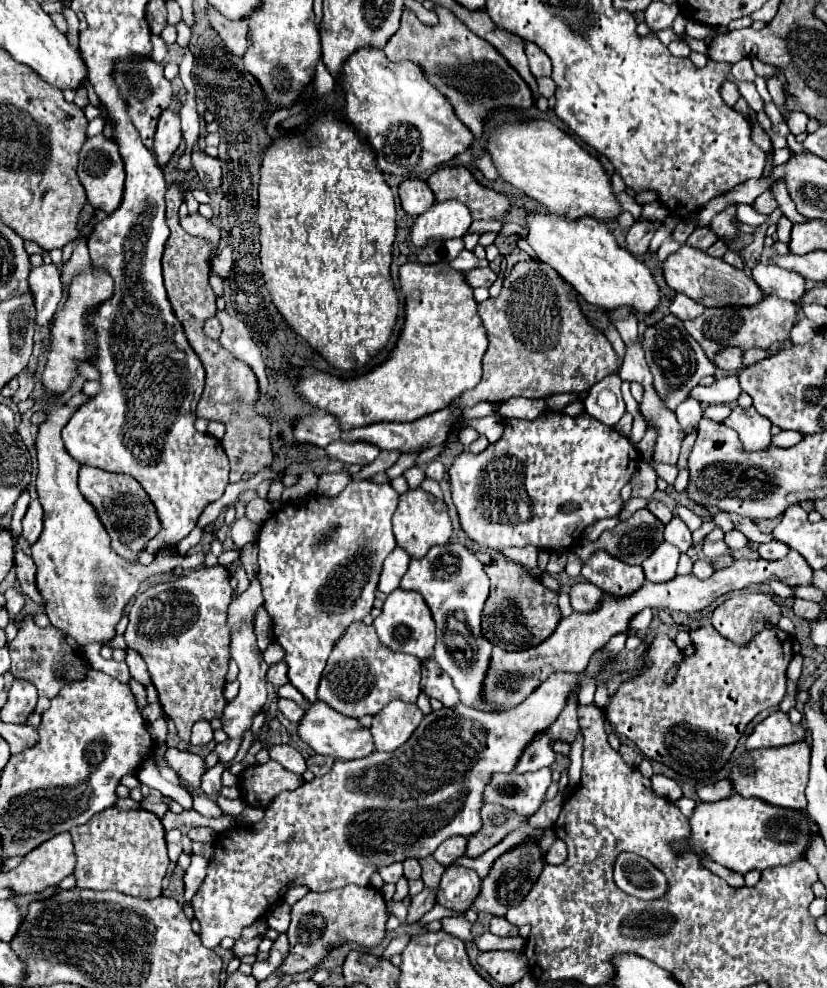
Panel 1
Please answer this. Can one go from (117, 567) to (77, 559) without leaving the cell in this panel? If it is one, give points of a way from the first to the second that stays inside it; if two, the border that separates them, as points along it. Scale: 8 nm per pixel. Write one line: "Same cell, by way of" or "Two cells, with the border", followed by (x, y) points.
Same cell, by way of (98, 553)

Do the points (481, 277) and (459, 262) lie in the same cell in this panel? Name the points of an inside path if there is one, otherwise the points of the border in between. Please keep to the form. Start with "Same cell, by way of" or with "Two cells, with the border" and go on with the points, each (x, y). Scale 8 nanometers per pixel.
Two cells, with the border (464, 274), (478, 267), (489, 267)

